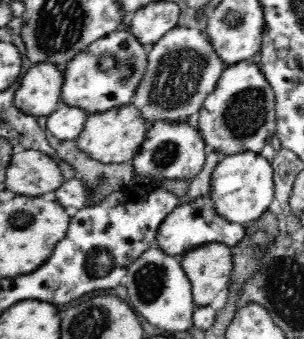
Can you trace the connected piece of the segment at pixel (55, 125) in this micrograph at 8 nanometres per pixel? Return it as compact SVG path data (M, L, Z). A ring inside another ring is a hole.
M61 103L57 111L47 117L47 129L58 139L79 139L88 115L88 112L81 107Z

